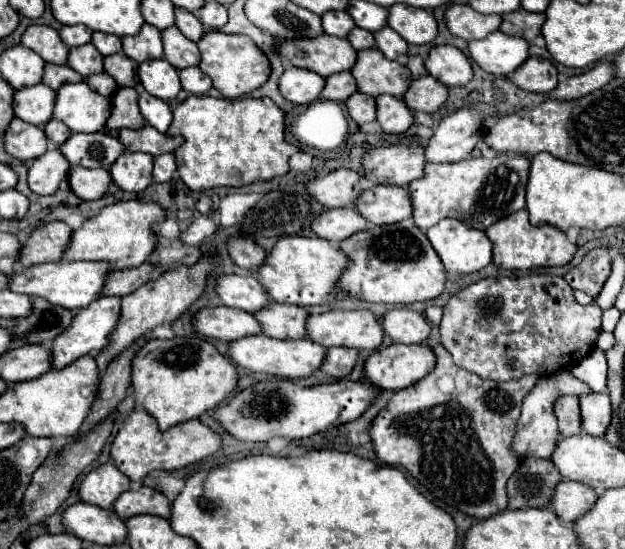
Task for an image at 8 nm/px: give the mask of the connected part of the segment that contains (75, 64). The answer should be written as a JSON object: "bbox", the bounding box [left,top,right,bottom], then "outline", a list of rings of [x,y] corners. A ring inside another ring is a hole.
{"bbox":[66,44,104,78],"outline":[[[84,44],[80,48],[70,48],[66,64],[72,70],[76,70],[80,76],[88,78],[88,76],[100,74],[104,70],[102,60],[104,60],[104,56],[92,44]]]}

